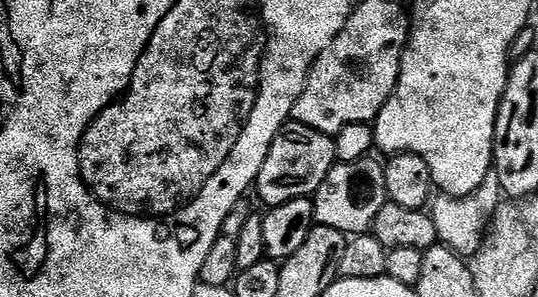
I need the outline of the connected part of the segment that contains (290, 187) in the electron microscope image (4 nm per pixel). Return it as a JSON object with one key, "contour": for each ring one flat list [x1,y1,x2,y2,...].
{"contour":[[290,120,281,128,279,135,275,135,275,143,271,143,267,159,263,159,263,167,255,182,255,193,261,196,265,207,282,205,300,197,312,198,336,164,337,152,330,134]]}

